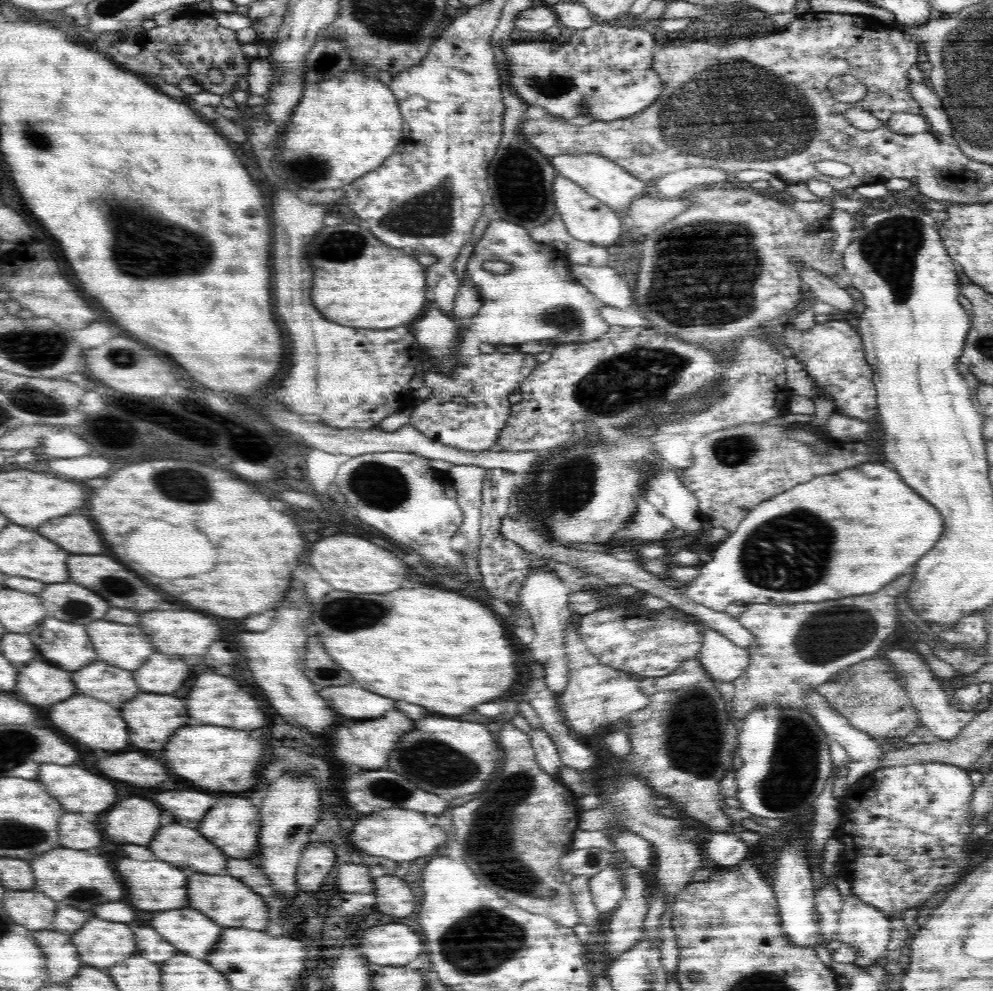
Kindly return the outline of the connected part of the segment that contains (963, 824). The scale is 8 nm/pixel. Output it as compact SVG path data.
M940 761L916 763L908 767L890 767L878 768L865 777L864 781L857 781L849 785L851 794L847 794L840 800L840 810L842 812L842 823L839 830L834 834L845 846L842 852L842 865L844 871L847 873L847 878L850 881L850 888L854 891L854 895L860 897L862 901L876 906L880 911L892 916L894 913L904 912L904 908L914 908L916 904L920 905L922 902L930 898L934 893L939 892L941 888L954 888L964 876L960 877L960 872L966 868L964 864L968 864L968 860L962 854L962 846L966 844L970 834L972 834L972 794L974 794L974 785L968 775L968 770L960 767L942 763Z

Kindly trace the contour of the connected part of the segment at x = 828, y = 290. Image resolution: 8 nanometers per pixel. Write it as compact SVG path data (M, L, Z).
M800 266L802 282L806 284L810 297L834 306L838 311L850 311L857 300L848 294L845 288L841 288L832 277L828 277L814 268Z

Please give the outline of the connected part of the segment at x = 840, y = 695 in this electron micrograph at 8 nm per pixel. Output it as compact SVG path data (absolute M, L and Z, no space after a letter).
M877 656L852 664L816 690L840 715L844 714L850 725L876 740L885 738L895 741L921 725L913 700L898 683L896 673L885 658Z

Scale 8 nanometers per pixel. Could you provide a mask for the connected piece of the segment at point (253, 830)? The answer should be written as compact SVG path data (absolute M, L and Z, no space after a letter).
M220 798L212 810L198 822L198 832L206 836L212 844L224 850L224 854L232 858L248 858L258 852L258 832L260 832L260 820L258 820L258 808L250 798Z

